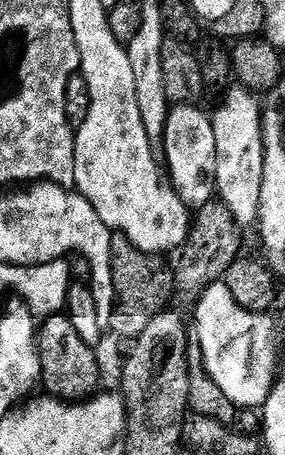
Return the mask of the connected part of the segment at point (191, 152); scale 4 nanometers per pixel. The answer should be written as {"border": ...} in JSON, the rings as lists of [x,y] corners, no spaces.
{"border":[[[176,105],[169,110],[162,146],[162,153],[168,157],[166,171],[170,176],[171,186],[189,209],[199,209],[217,194],[217,146],[214,141],[212,116],[208,111],[199,111],[196,107],[198,106]]]}

